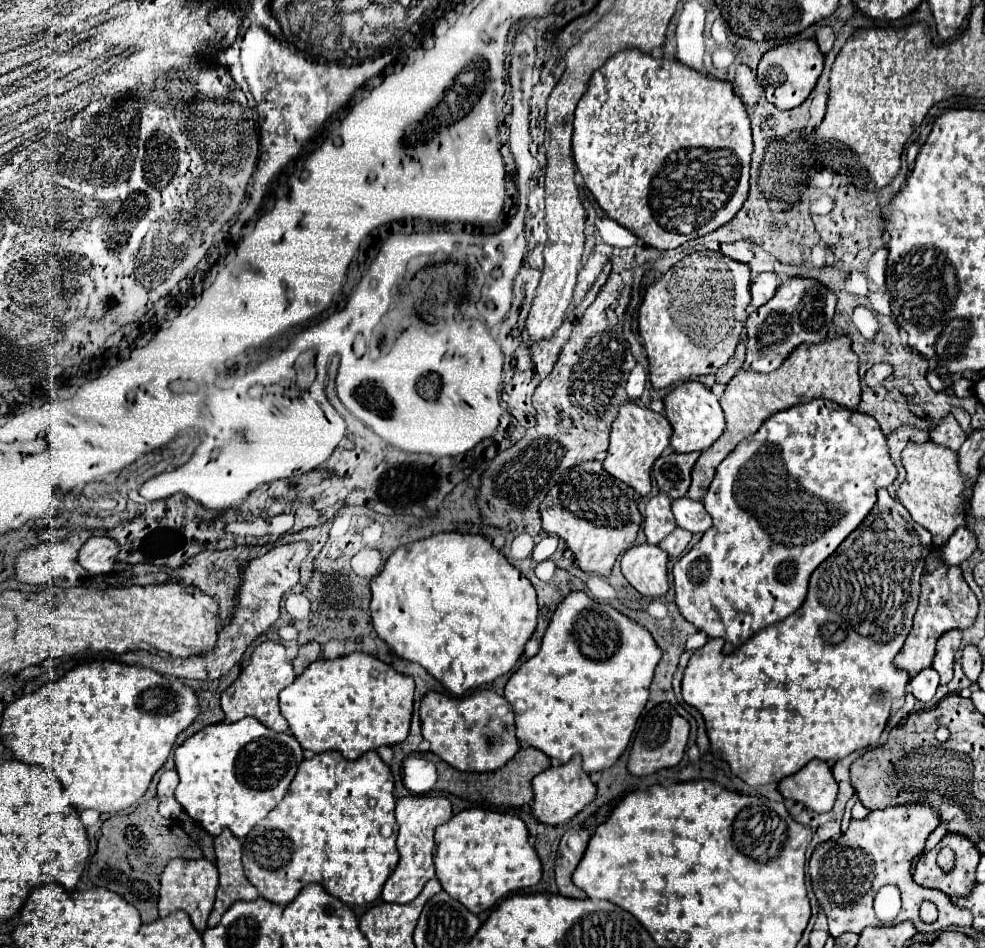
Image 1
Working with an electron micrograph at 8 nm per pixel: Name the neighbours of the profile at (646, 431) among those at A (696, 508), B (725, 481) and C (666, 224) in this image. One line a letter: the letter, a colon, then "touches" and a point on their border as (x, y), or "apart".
A: apart
B: apart
C: apart

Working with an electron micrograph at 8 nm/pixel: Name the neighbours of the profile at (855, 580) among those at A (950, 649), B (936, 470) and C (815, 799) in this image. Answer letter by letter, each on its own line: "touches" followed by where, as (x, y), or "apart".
A: apart
B: touches (915, 521)
C: touches (801, 768)

